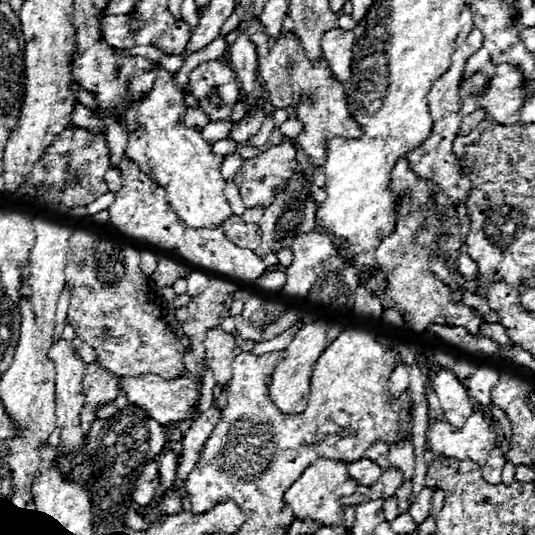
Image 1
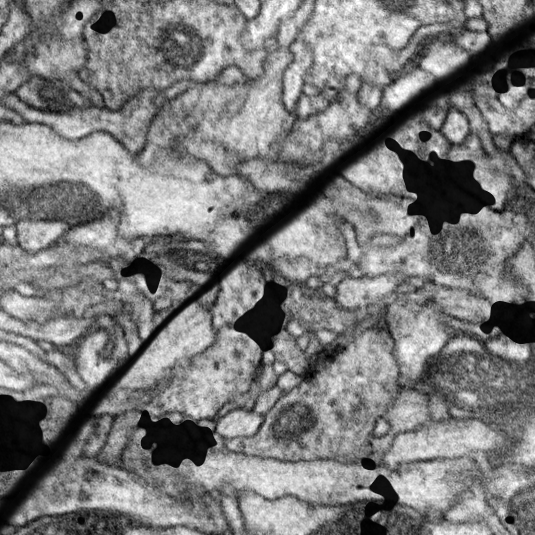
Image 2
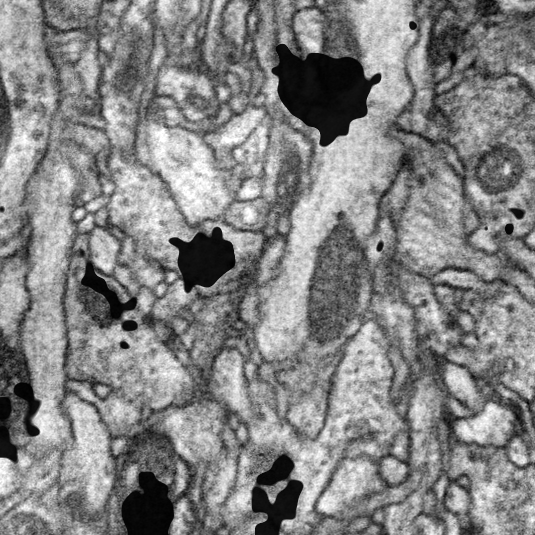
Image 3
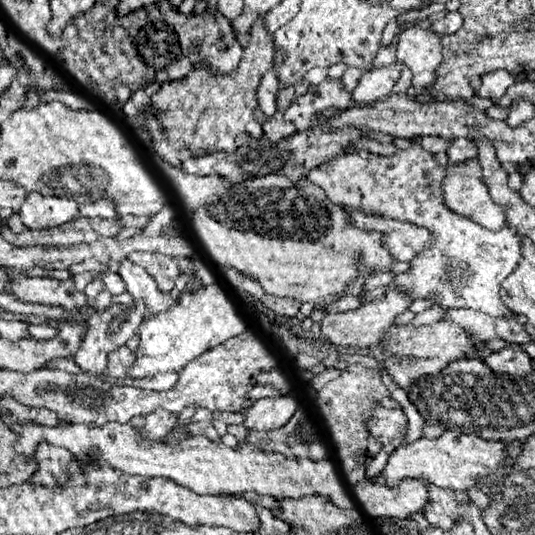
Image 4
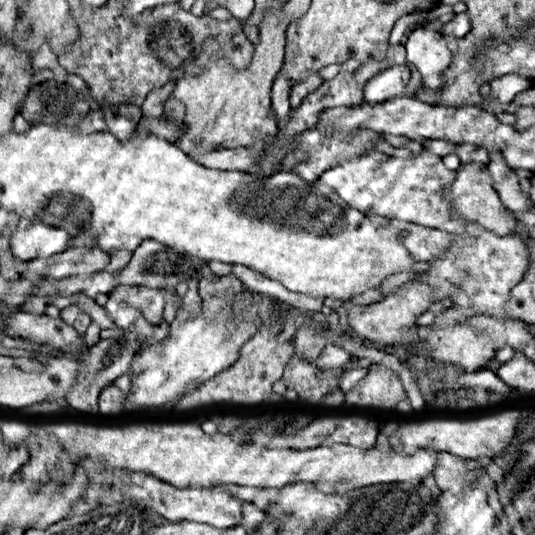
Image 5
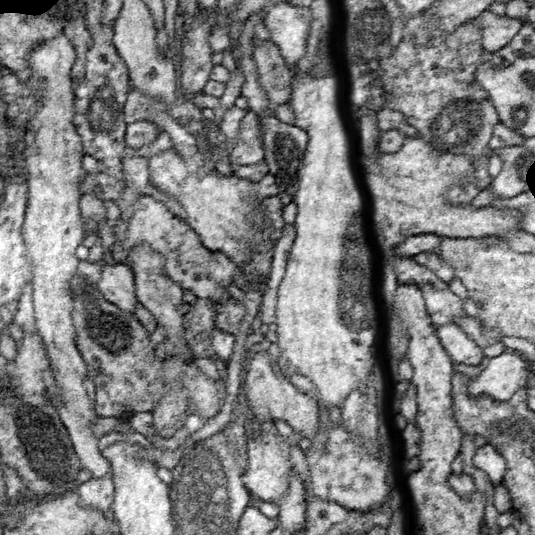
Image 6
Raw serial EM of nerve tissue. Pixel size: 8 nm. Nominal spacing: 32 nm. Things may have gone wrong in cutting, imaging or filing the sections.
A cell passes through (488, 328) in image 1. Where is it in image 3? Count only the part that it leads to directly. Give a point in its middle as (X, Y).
(514, 275)

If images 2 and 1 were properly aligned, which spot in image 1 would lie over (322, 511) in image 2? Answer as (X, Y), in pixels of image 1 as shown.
(14, 276)

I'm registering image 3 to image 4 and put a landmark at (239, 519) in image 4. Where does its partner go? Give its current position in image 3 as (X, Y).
(2, 225)

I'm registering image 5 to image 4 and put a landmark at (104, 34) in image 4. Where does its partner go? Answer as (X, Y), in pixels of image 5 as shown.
(119, 31)

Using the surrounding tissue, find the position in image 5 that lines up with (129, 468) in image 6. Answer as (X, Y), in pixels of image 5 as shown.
(430, 432)

